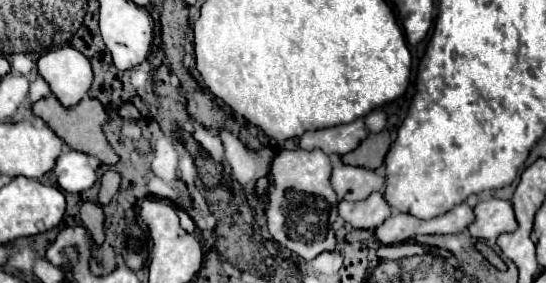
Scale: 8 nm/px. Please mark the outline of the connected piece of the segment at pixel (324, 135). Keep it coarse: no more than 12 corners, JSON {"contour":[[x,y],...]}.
{"contour":[[363,118],[311,130],[299,138],[303,150],[347,154],[367,138]]}

